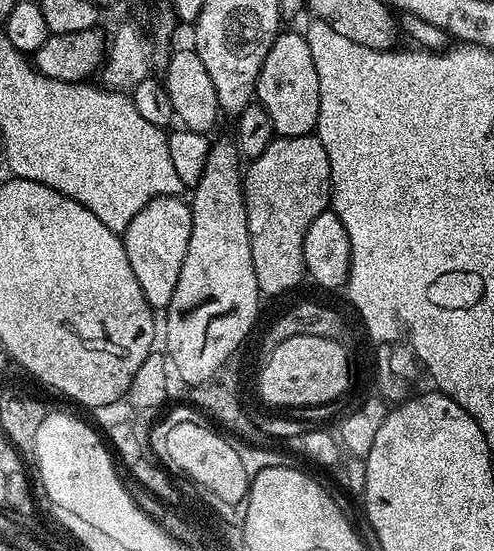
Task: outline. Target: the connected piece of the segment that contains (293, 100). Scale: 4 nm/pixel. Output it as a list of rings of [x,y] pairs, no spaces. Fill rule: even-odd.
[[[284,30],[276,37],[265,57],[265,65],[261,65],[255,94],[257,101],[269,113],[269,121],[273,121],[276,136],[297,137],[314,132],[321,105],[321,93],[317,65],[313,65],[313,53],[307,44],[306,35]]]

